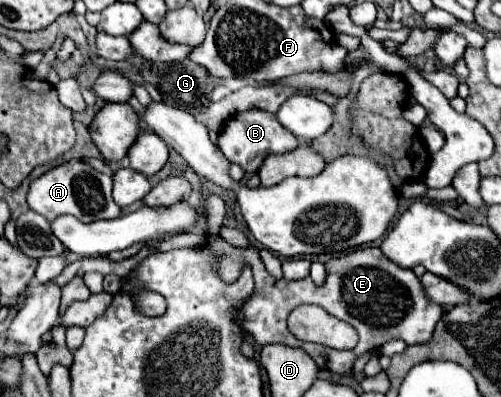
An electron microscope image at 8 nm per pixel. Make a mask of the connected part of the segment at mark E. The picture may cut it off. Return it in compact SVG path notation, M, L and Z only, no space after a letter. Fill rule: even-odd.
M209 235L205 247L212 254L219 255L221 261L218 264L218 274L221 281L225 281L225 283L233 283L239 277L244 264L251 265L253 277L255 277L255 291L235 313L235 323L239 327L243 327L255 339L255 343L259 343L261 347L273 345L273 343L287 345L287 347L299 347L299 349L307 351L321 369L331 369L339 375L349 373L353 367L353 361L357 357L361 357L367 351L379 349L387 341L401 339L407 345L431 341L435 325L447 313L439 303L433 303L425 295L425 289L423 289L419 277L411 269L401 269L401 267L393 265L389 259L385 259L385 255L381 253L379 247L363 247L363 249L357 249L357 251L351 251L347 255L327 261L325 263L327 279L325 279L325 285L321 285L321 287L313 285L311 277L301 279L301 281L287 281L287 279L275 281L267 273L263 261L259 257L259 249L253 245L235 247L229 241L225 241L221 235ZM299 305L321 305L331 315L351 323L359 331L357 347L351 351L339 351L333 347L317 345L317 343L297 341L287 327L287 317Z

